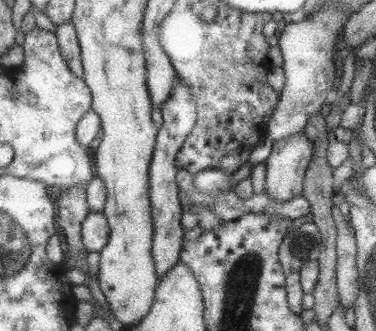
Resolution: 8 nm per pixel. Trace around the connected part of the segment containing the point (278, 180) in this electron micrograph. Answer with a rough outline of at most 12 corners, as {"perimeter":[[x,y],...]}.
{"perimeter":[[304,132],[273,143],[264,191],[281,202],[302,196],[313,151]]}

